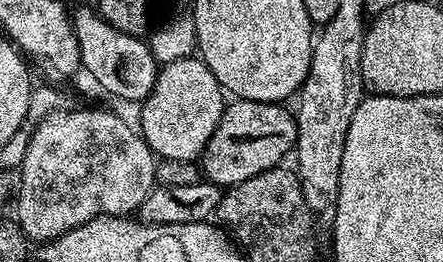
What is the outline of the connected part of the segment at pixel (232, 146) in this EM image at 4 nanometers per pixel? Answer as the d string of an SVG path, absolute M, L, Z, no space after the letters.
M241 99L231 102L223 108L220 123L200 158L201 176L219 187L239 185L244 179L252 179L252 175L279 168L298 144L298 123L285 104Z

